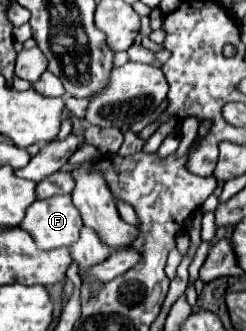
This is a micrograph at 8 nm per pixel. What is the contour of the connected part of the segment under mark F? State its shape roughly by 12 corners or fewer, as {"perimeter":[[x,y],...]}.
{"perimeter":[[70,194],[32,202],[20,228],[40,250],[74,244],[82,224]]}

